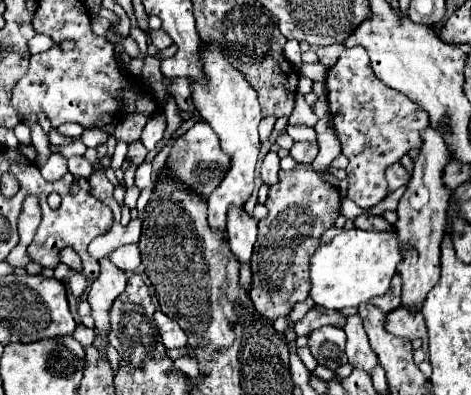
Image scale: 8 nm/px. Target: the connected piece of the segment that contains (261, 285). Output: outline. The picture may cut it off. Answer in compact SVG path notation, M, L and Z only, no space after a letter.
M297 164L289 172L279 172L279 184L269 188L265 206L269 214L259 222L257 246L251 258L253 288L249 296L261 316L275 320L287 316L297 302L309 296L309 262L321 244L321 234L335 224L341 198L339 190L323 182L311 164Z

